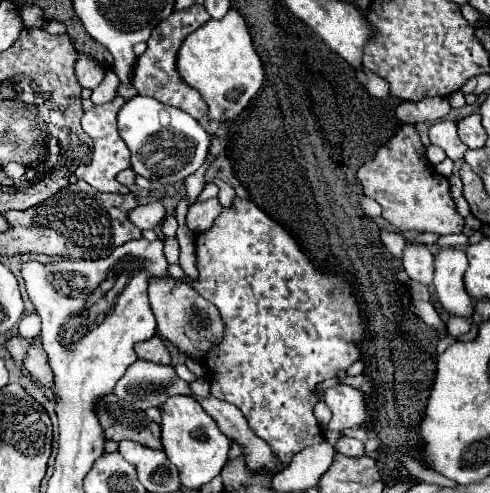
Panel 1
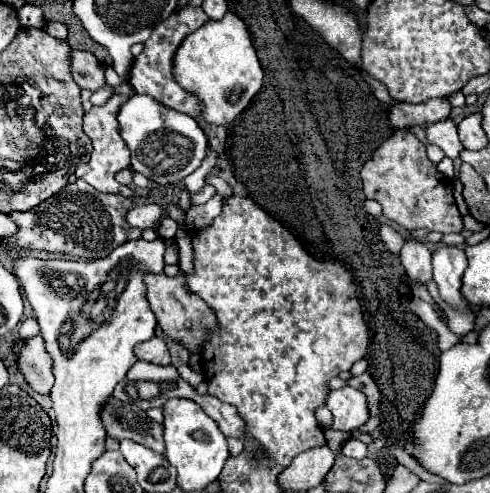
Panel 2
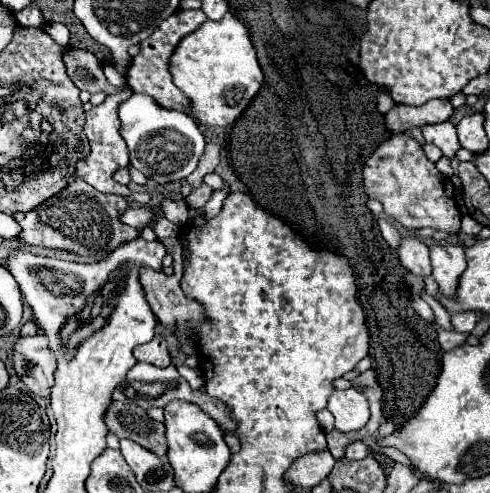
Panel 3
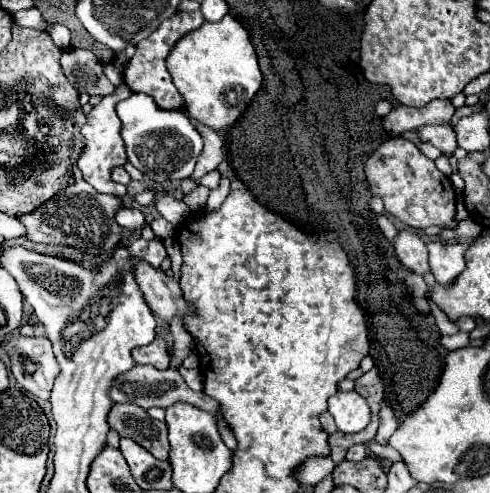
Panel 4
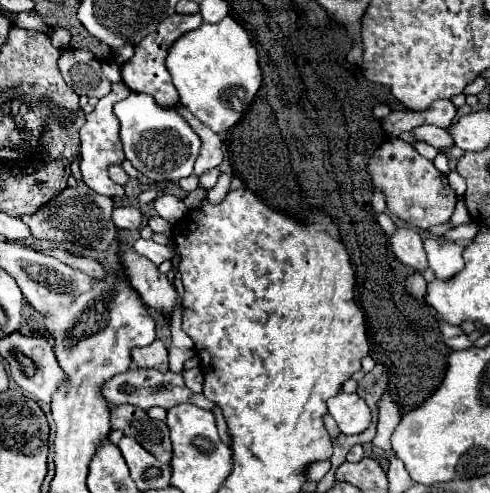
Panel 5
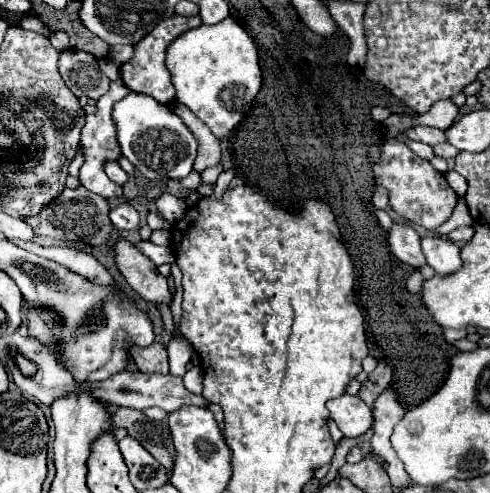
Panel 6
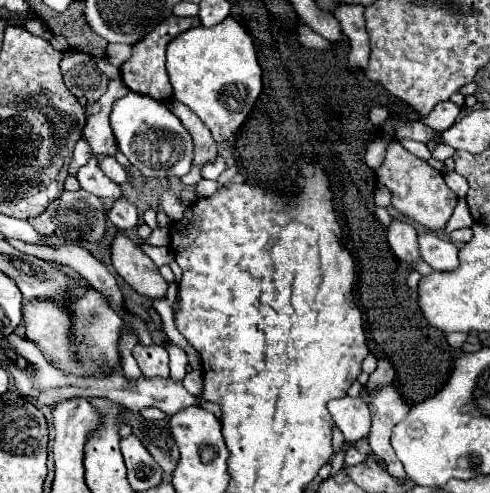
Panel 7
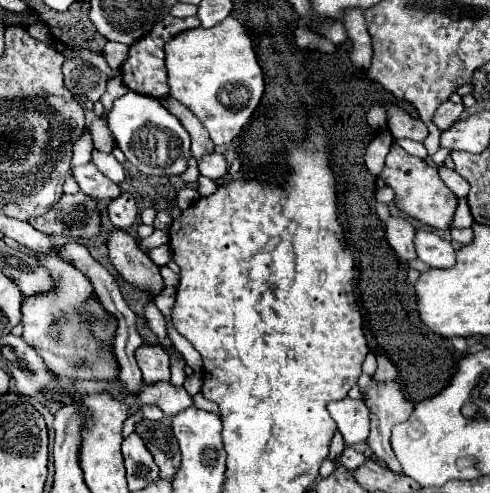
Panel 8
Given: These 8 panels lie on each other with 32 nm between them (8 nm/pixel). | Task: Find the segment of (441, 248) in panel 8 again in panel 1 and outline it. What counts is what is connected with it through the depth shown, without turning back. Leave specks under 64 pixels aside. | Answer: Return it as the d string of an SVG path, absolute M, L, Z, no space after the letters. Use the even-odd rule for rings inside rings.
M440 248L434 260L434 286L444 310L458 316L470 316L474 304L462 286L462 276L468 266L466 252L462 248Z

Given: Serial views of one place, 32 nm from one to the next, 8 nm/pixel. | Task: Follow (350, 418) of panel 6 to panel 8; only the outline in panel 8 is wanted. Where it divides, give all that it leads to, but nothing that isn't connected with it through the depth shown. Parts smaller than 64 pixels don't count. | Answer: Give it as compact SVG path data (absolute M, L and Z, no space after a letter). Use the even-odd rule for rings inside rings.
M344 398L340 402L332 402L328 404L328 412L338 424L338 430L344 436L346 446L366 442L370 432L370 420L368 420L370 412L362 400Z

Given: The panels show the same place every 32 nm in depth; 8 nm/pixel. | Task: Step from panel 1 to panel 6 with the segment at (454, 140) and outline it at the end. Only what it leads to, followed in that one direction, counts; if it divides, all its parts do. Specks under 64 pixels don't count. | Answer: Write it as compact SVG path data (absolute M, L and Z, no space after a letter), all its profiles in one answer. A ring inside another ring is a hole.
M412 126L412 128L404 130L402 134L406 134L410 140L418 140L418 142L424 142L424 144L430 144L430 146L436 146L436 144L446 142L442 130L428 128L428 126Z

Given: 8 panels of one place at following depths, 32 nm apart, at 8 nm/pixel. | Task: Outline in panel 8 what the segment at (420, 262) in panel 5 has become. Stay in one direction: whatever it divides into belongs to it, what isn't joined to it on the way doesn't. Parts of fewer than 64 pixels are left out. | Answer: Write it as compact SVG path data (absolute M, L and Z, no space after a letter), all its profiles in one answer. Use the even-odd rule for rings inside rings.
M390 216L386 220L386 238L390 242L390 246L394 248L394 252L402 258L402 260L412 260L416 258L416 250L414 250L414 226L400 218L400 216Z

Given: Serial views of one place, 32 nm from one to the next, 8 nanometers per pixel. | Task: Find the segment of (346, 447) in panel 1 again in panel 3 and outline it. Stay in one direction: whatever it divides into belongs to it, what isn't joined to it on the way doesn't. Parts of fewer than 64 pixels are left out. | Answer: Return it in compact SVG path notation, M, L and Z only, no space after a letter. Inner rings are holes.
M354 442L346 448L346 456L350 460L358 460L358 456L368 456L368 448L366 448L364 442Z

